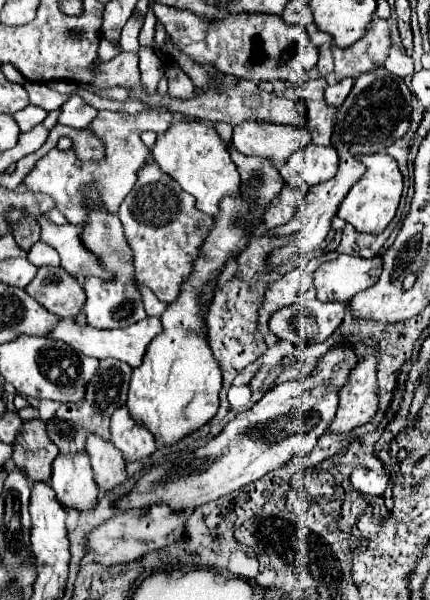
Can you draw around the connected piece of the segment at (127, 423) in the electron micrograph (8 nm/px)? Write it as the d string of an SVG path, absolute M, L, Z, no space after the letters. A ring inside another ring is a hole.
M127 407L117 409L111 417L111 441L123 453L125 463L143 461L157 451L153 435L129 417Z

